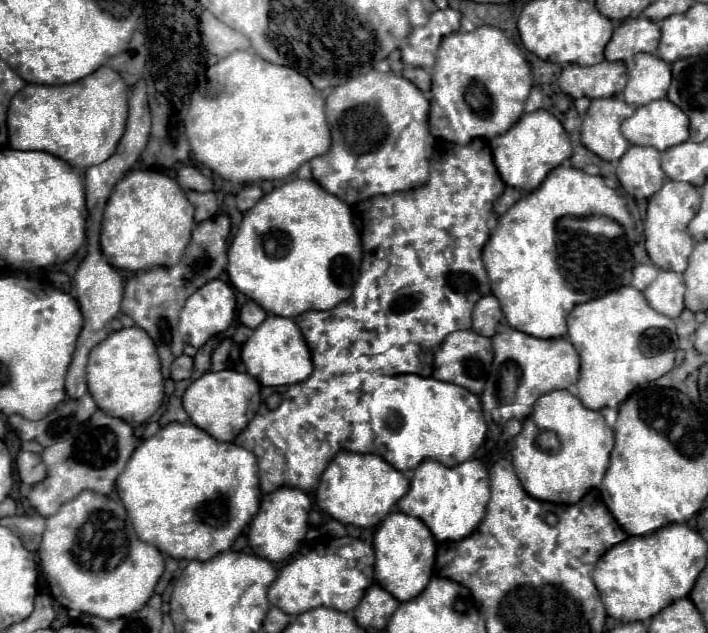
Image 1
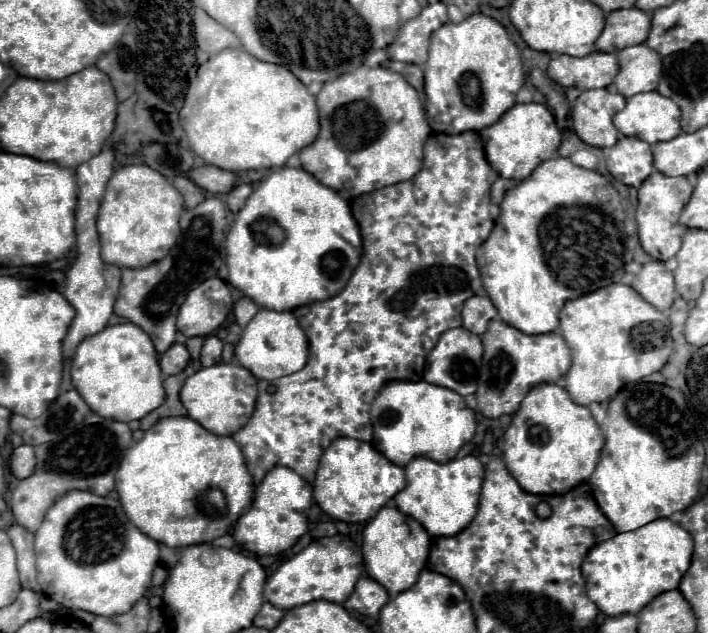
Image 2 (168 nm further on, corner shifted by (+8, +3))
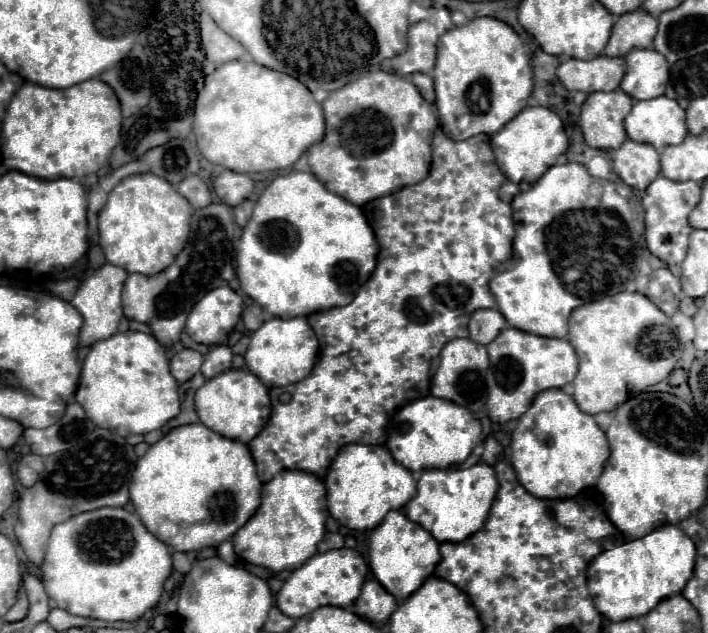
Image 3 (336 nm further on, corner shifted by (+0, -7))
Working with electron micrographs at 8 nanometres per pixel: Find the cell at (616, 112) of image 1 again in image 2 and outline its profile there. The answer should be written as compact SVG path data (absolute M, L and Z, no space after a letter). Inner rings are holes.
M610 88L584 90L572 106L574 130L590 146L610 148L618 140L612 116L626 106L626 98Z

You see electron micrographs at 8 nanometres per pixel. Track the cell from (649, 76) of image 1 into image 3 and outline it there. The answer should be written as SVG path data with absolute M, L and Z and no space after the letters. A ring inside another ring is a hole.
M654 48L632 50L626 56L626 76L620 90L634 100L650 100L662 96L668 84L670 66Z

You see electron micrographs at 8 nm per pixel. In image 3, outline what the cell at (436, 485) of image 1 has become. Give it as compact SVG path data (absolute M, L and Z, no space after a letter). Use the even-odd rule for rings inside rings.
M482 462L466 470L458 470L458 468L456 470L424 470L424 474L418 480L418 494L404 506L404 514L412 522L428 530L438 542L462 542L484 526L492 500L496 496L496 490L498 490L498 480L496 480L494 468Z

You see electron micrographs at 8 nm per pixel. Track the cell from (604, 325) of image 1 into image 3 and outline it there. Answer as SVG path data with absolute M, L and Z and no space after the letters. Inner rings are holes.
M618 292L614 296L582 304L572 312L568 326L570 332L566 338L576 350L576 378L572 382L574 400L582 412L592 416L598 412L612 412L624 404L630 394L644 392L648 386L666 380L680 358L680 346L674 336L676 328L672 326L672 320L638 292Z

